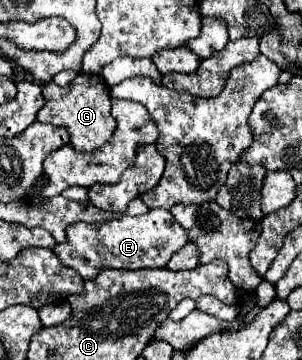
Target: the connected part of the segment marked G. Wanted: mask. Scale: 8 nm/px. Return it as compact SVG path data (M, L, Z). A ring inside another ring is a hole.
M79 73L77 79L71 81L69 87L45 83L43 85L43 97L45 97L45 105L37 113L37 121L51 123L57 127L65 127L69 131L71 145L77 151L93 153L95 149L101 149L101 145L105 145L111 139L111 135L115 131L115 119L111 117L109 87L101 75Z

